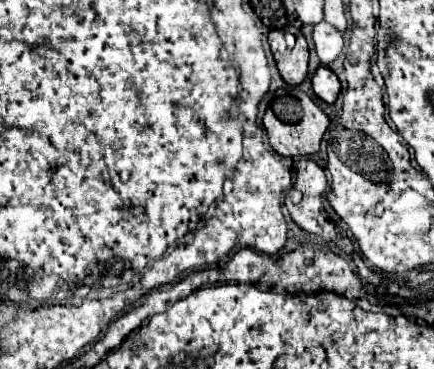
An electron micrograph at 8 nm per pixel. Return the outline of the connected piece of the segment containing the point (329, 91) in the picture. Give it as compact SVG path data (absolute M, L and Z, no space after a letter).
M319 67L313 75L313 91L317 93L319 99L323 99L325 103L335 103L339 91L341 91L341 83L337 79L337 75L329 69L329 67Z

